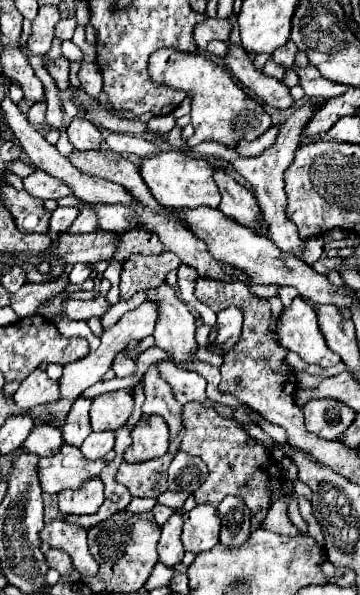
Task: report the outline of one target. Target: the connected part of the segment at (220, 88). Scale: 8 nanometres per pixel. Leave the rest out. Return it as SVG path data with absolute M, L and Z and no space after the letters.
M172 48L158 50L150 56L150 78L154 82L172 86L176 90L184 90L186 94L192 94L192 126L194 134L188 138L190 146L196 146L200 142L220 142L228 148L238 146L242 140L256 140L264 130L272 126L270 116L266 110L252 98L244 94L244 90L230 78L230 72L214 62L208 62L204 54L184 54Z

